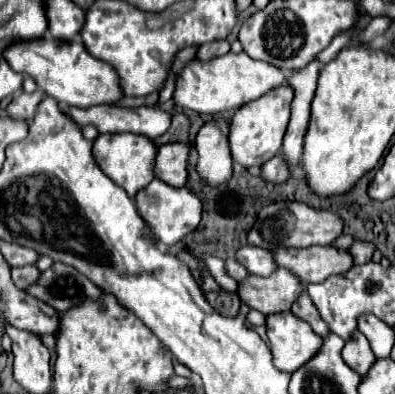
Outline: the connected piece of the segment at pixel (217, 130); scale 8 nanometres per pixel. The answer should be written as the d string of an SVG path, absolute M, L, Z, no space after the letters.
M217 118L215 122L225 122L225 124L201 126L195 138L195 150L199 154L197 170L201 178L211 186L227 182L233 172L233 160L227 140L229 122L223 118Z

